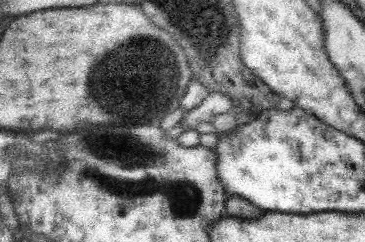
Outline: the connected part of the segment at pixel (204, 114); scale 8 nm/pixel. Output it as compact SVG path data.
M216 91L211 93L196 109L186 112L181 118L181 125L187 129L198 129L200 123L212 123L214 117L227 114L233 101L225 93Z

